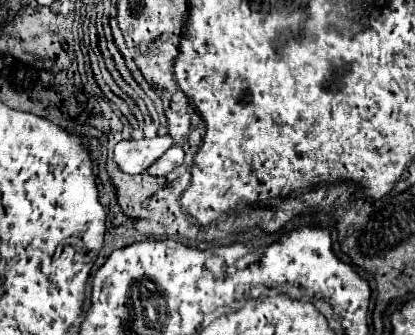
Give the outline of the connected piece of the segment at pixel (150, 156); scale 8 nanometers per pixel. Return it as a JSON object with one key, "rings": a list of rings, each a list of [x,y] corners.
{"rings":[[[170,135],[154,137],[154,139],[140,139],[140,141],[120,141],[114,149],[114,161],[126,175],[140,175],[146,171],[158,157],[170,149],[174,141],[170,141]]]}

